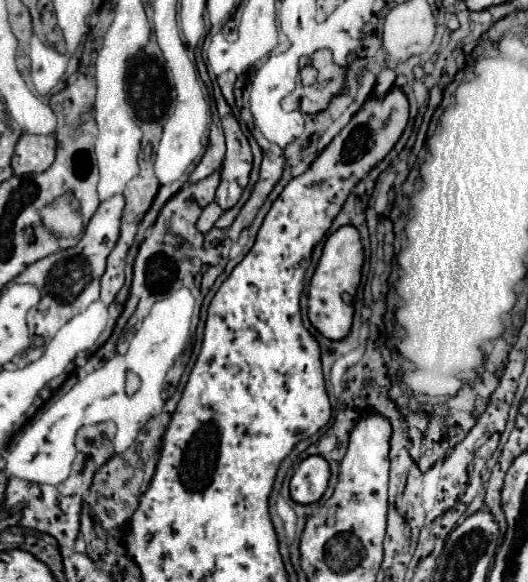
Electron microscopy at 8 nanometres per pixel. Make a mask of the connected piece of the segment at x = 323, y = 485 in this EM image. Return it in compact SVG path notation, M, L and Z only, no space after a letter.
M311 455L301 461L291 479L291 499L301 505L315 503L323 497L329 483L329 463L321 455Z

